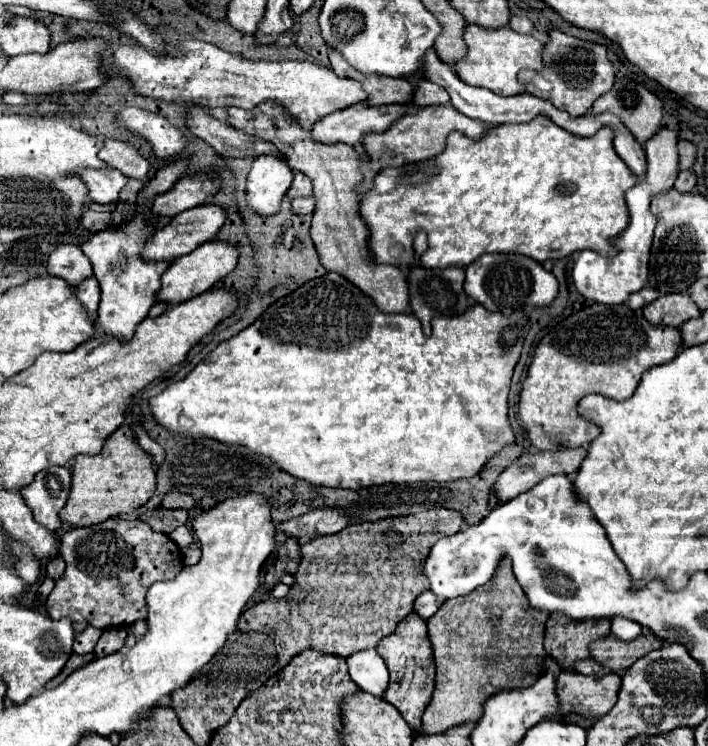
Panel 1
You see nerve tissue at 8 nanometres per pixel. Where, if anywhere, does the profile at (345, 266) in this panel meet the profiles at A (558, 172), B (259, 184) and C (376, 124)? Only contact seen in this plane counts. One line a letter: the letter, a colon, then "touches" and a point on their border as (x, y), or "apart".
A: touches (368, 239)
B: touches (289, 166)
C: touches (330, 143)

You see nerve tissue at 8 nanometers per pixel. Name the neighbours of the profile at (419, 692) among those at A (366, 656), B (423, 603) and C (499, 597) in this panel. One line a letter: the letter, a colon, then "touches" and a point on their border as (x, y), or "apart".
A: touches (387, 669)
B: touches (419, 616)
C: touches (434, 674)

